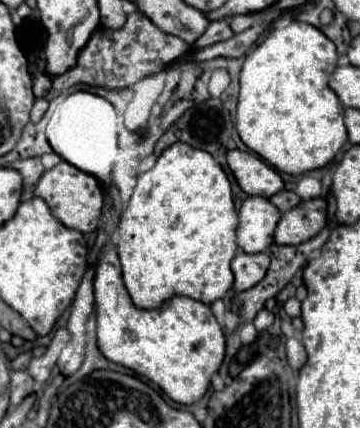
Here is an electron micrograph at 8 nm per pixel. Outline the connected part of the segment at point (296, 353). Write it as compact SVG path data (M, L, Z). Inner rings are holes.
M288 338L288 342L286 342L286 360L288 360L288 364L294 370L298 370L298 368L304 366L304 362L306 362L306 350L304 350L304 344L300 340Z

